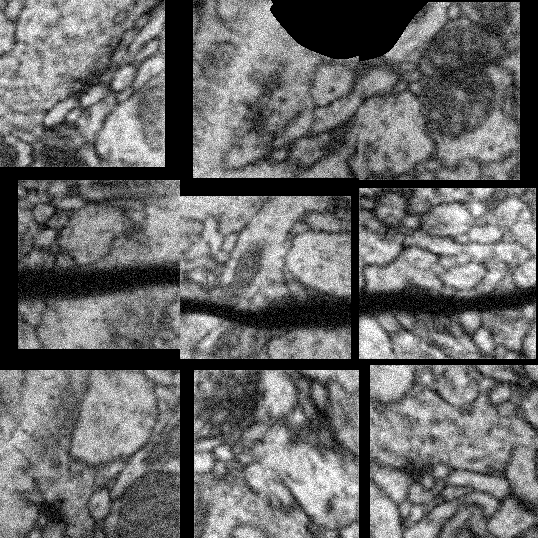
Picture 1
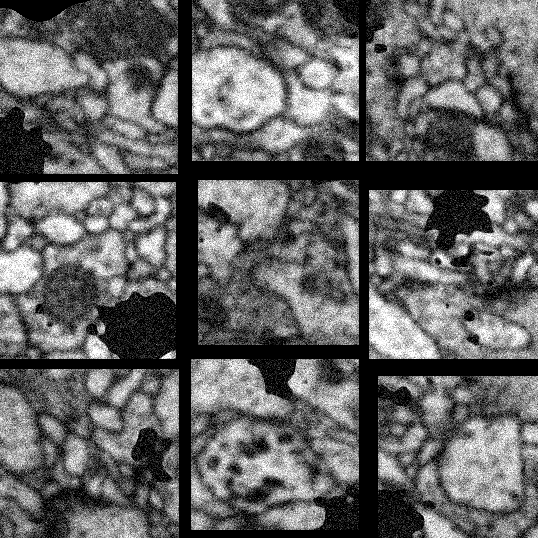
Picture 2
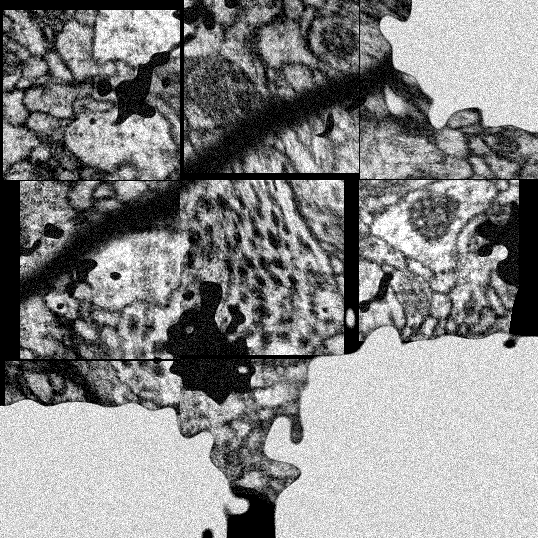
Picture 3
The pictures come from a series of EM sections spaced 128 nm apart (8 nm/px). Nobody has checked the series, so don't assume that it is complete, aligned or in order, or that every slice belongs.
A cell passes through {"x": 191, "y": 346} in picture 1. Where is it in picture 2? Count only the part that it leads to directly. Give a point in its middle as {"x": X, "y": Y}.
{"x": 321, "y": 304}

